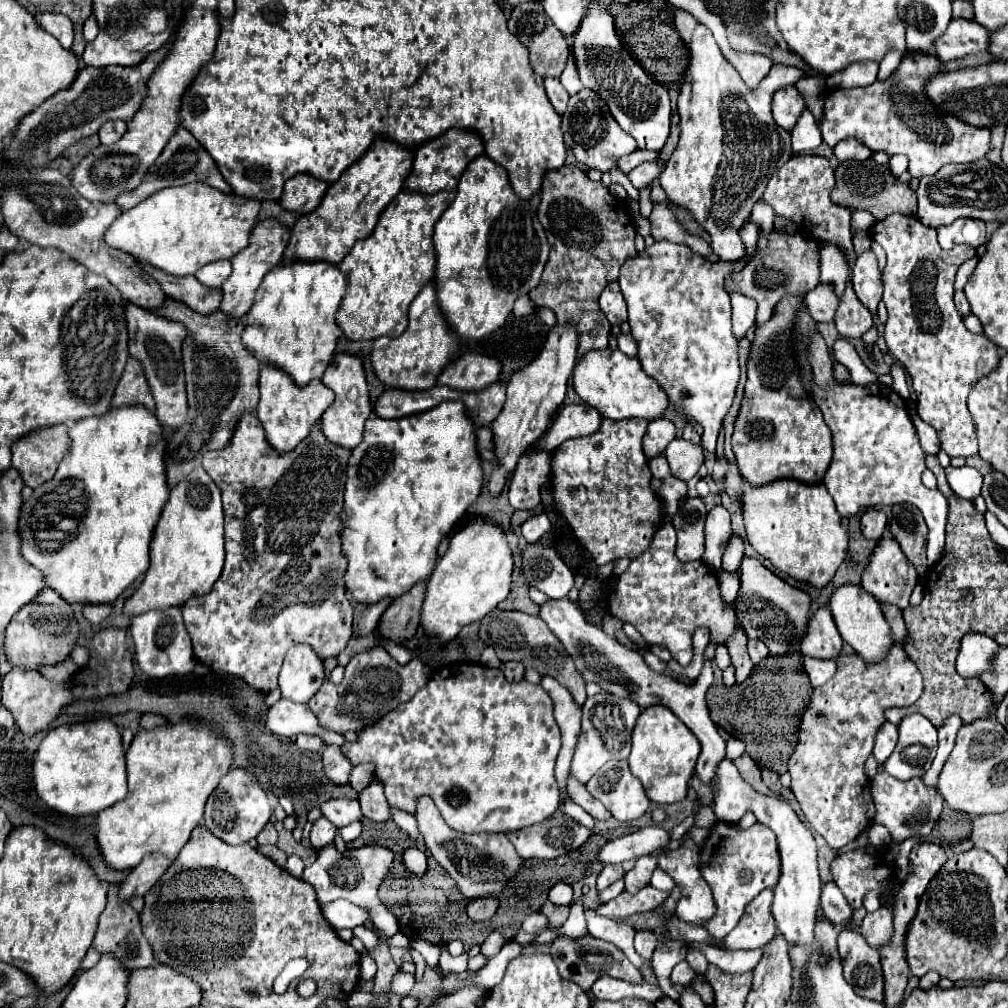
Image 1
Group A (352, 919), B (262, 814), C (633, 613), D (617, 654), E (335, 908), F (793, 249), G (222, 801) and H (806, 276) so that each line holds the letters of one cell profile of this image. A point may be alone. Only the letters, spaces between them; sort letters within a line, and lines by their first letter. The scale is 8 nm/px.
A E
B G
C
D
F H

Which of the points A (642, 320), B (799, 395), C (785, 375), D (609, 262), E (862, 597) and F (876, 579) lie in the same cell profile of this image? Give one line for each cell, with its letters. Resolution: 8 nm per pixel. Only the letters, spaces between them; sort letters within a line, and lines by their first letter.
A
B C
D
E
F

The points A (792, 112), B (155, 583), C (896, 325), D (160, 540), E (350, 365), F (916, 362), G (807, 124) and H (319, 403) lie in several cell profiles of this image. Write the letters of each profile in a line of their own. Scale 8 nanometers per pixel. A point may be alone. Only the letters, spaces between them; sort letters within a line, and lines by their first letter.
A
B D
C F
E
G
H

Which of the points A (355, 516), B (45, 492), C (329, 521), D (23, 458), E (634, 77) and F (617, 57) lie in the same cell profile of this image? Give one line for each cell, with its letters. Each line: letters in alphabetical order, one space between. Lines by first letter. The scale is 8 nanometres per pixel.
A
B
C
D
E F

